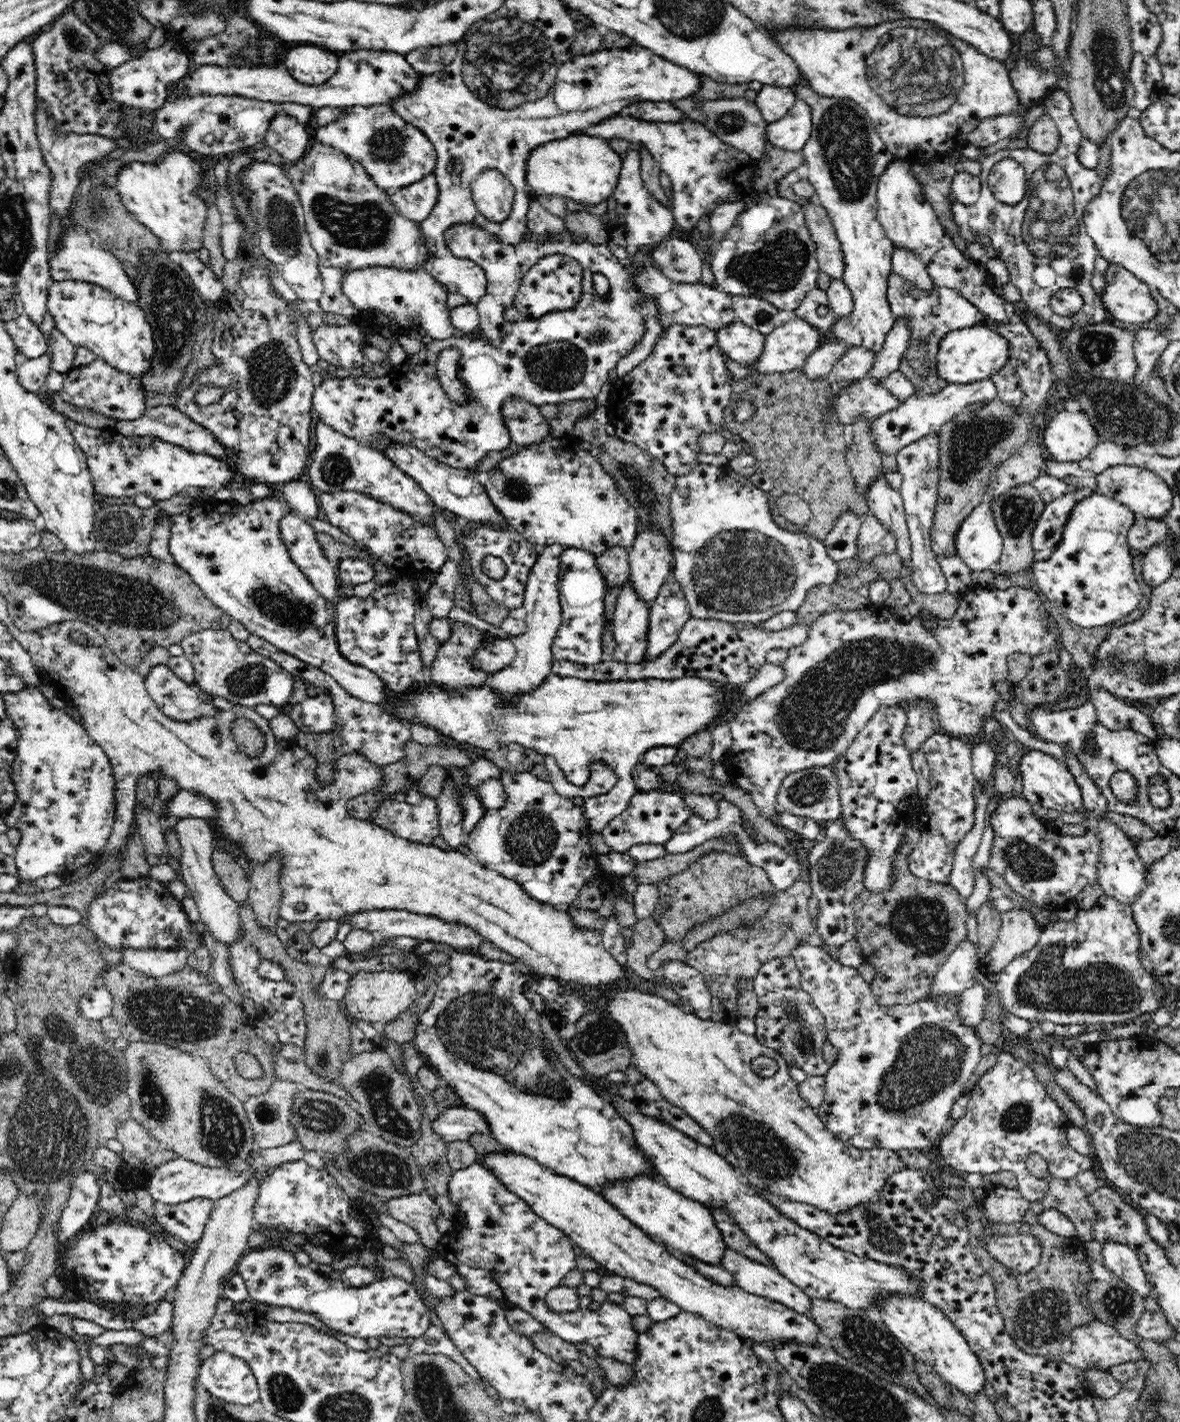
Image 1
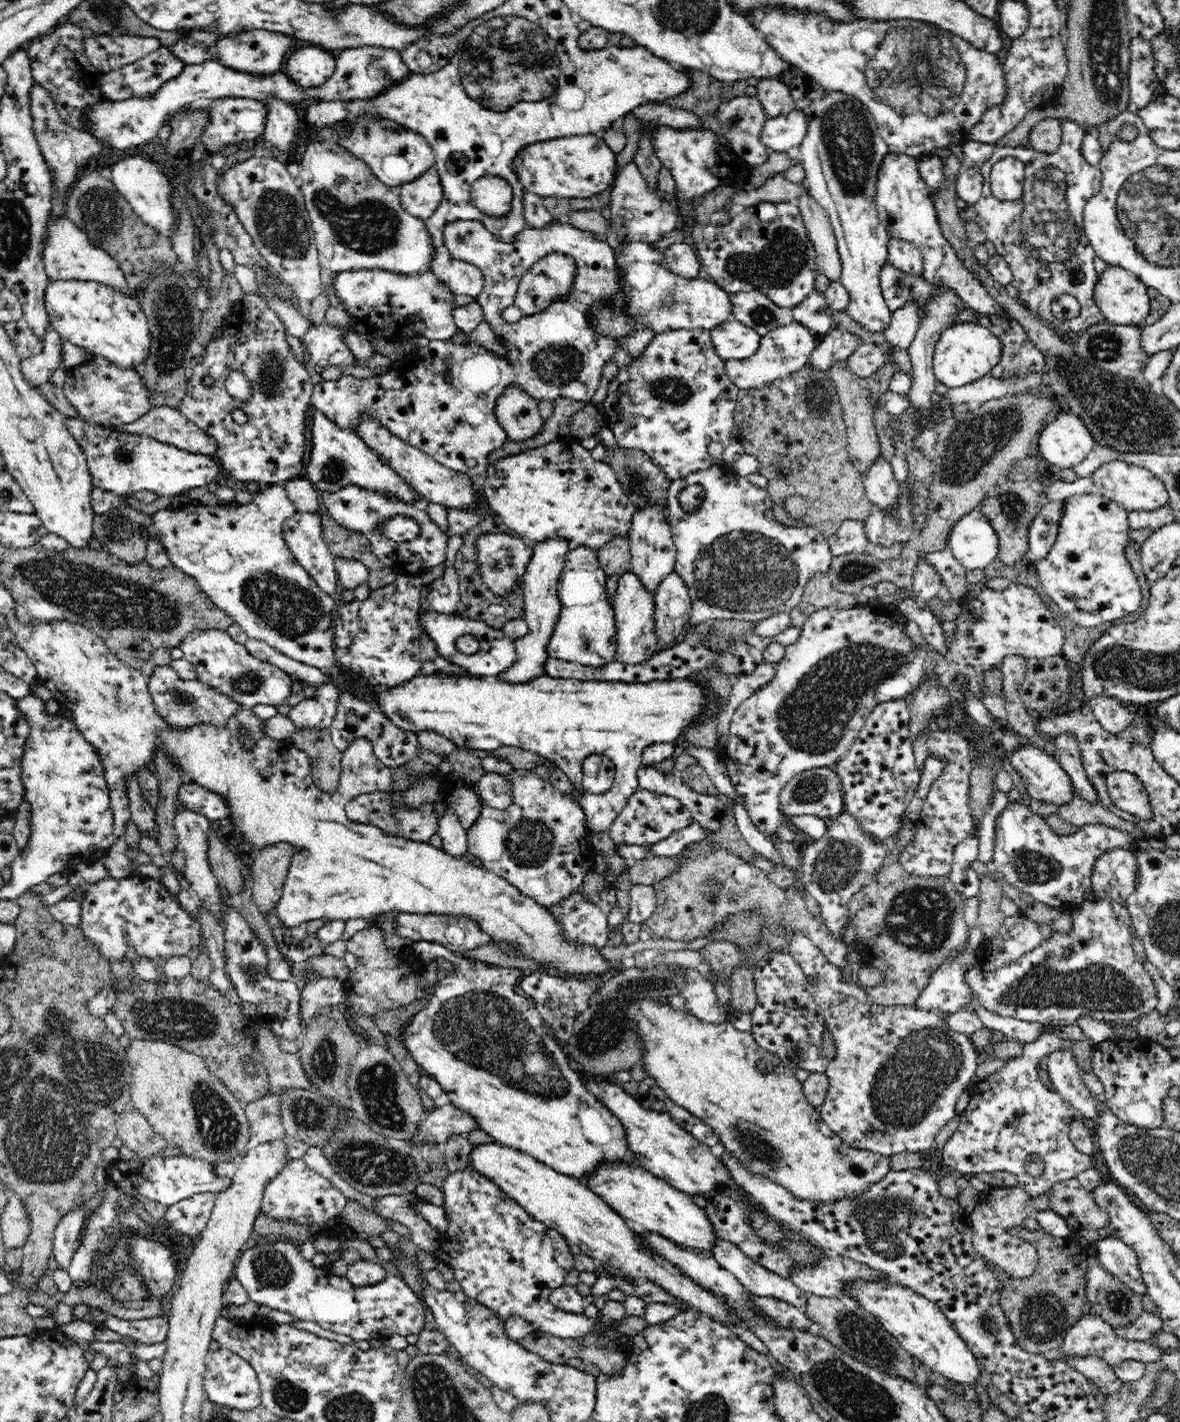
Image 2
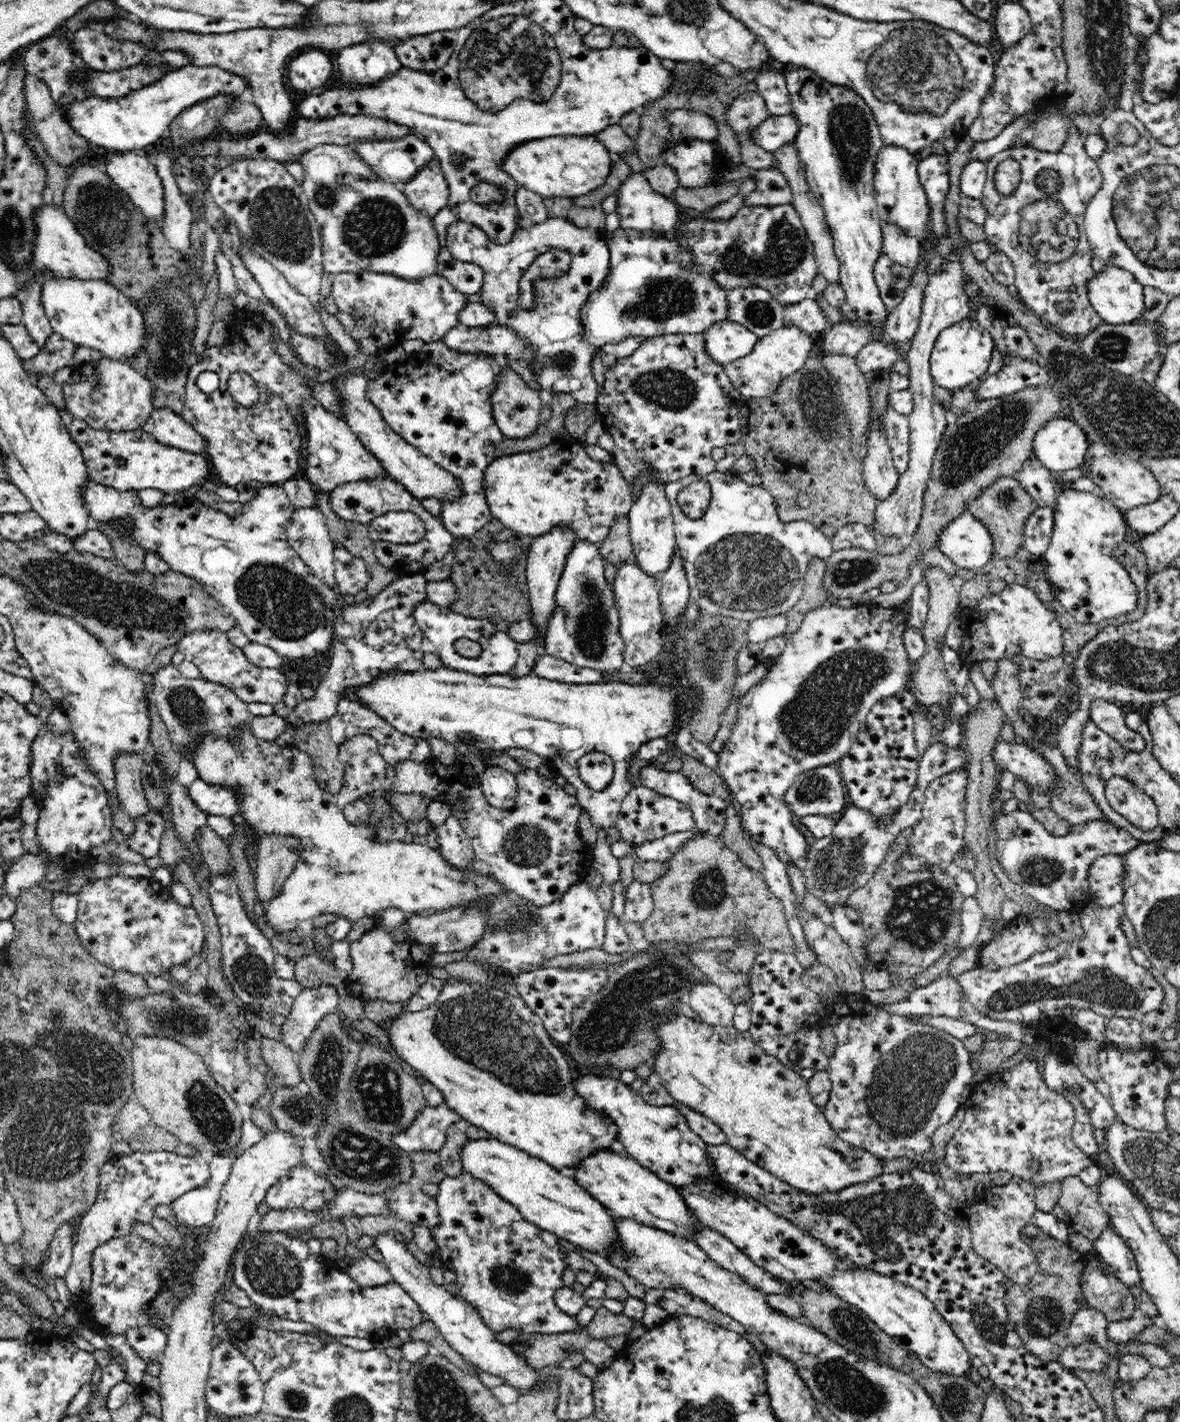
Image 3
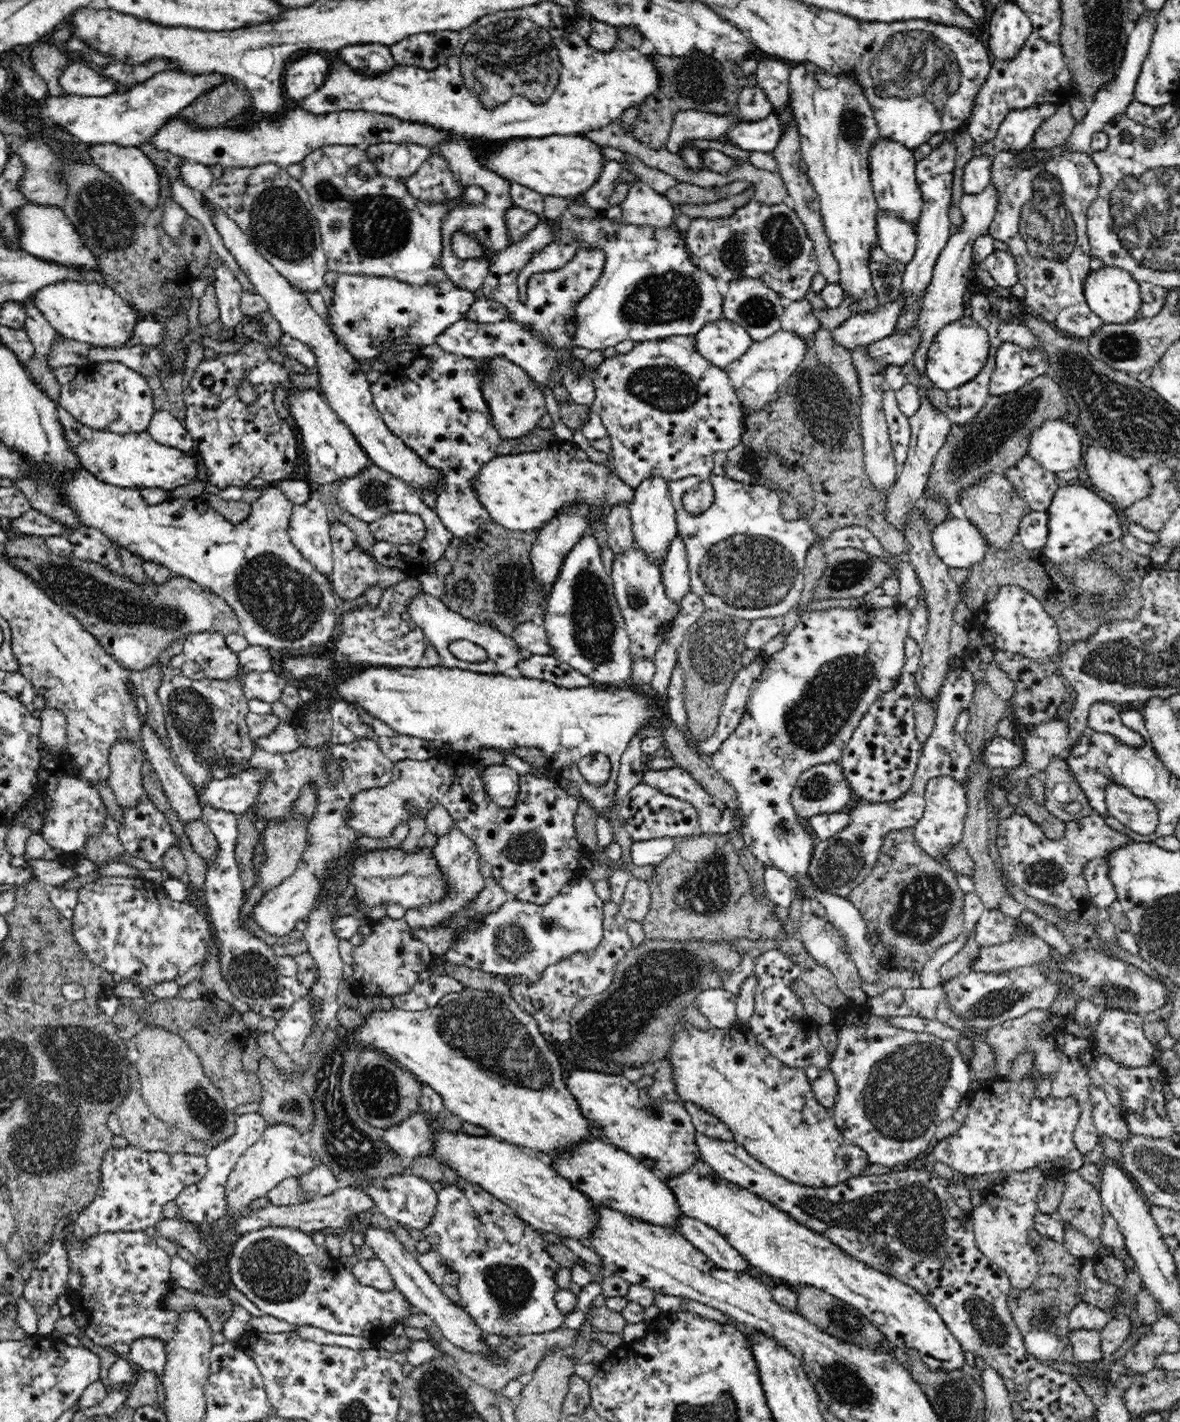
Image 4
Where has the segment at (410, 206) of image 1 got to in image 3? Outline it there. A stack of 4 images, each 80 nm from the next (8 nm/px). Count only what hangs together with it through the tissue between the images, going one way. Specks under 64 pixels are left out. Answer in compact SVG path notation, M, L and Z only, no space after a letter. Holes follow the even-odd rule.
M430 160L409 182L401 184L408 203L416 211L436 216L449 202L449 185L441 172L440 162Z

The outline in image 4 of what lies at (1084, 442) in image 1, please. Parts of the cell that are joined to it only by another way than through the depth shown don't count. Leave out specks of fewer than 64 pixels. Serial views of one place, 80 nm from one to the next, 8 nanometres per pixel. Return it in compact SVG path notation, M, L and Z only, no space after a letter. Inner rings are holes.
M1064 418L1043 422L1032 432L1027 454L1053 473L1076 469L1082 462L1080 435Z

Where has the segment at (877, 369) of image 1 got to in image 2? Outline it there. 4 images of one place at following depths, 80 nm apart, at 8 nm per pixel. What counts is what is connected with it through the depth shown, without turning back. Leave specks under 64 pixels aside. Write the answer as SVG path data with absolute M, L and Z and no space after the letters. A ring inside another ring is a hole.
M910 301L909 303L906 303L902 308L899 308L898 311L894 311L891 316L891 323L888 324L887 328L883 330L883 334L888 342L888 344L891 344L891 348L886 350L886 355L888 355L888 362L894 363L892 360L892 354L891 350L898 346L898 348L905 348L907 349L911 342L914 340L914 337L916 336L916 332L919 329L920 326L920 312L918 310L918 305L914 303L914 301Z

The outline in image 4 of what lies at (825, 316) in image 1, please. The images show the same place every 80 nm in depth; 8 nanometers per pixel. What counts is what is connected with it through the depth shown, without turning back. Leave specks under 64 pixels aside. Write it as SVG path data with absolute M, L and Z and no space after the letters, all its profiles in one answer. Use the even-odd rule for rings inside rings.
M806 298L786 305L781 316L781 329L790 329L810 339L815 330L822 327L818 319L814 317L813 309Z

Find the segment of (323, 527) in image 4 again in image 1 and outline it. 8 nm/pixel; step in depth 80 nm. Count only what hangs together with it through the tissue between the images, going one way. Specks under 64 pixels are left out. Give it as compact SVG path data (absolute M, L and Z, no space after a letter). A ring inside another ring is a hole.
M294 512L282 516L278 522L282 540L285 542L290 556L296 566L300 568L306 578L310 580L312 586L324 597L324 599L335 602L341 597L340 580L337 576L336 565L324 555L324 549L320 547L314 528L308 524L307 518L296 515Z

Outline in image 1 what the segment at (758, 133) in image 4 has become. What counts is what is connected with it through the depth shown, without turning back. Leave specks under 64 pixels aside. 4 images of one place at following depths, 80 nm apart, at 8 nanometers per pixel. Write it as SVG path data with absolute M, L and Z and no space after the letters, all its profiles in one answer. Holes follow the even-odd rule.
M796 98L794 106L786 116L767 124L765 128L765 141L770 141L774 147L801 151L812 136L812 113L801 98Z

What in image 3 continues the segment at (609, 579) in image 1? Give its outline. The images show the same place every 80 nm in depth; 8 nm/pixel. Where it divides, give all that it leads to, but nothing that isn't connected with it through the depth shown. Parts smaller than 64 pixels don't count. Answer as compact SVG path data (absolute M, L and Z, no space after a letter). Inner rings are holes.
M624 515L612 526L608 536L600 544L600 554L602 560L605 558L616 568L633 558L628 516Z

